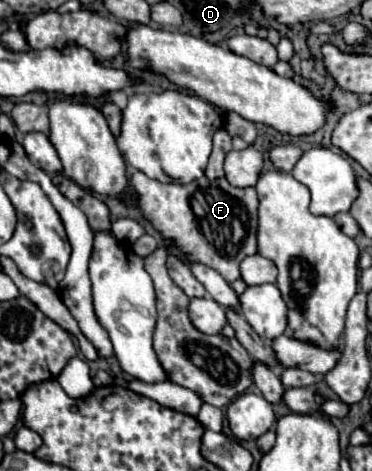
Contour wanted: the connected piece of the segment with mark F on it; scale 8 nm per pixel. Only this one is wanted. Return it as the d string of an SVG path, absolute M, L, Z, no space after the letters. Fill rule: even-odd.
M134 173L130 177L132 189L138 193L138 207L142 209L142 215L154 225L158 233L172 239L190 259L204 263L212 269L216 269L226 281L240 279L240 263L258 253L258 195L254 187L232 187L226 179L210 181L208 177L200 177L188 185L176 185L176 183L160 183L144 173Z

